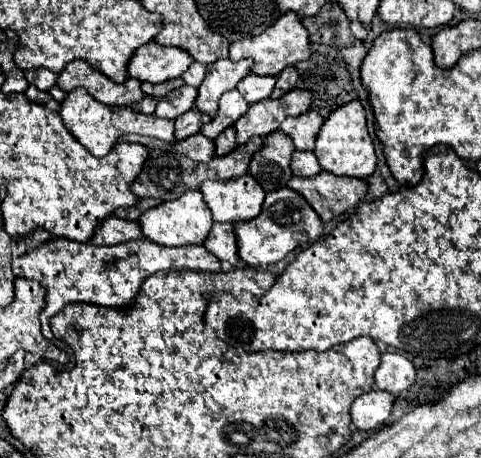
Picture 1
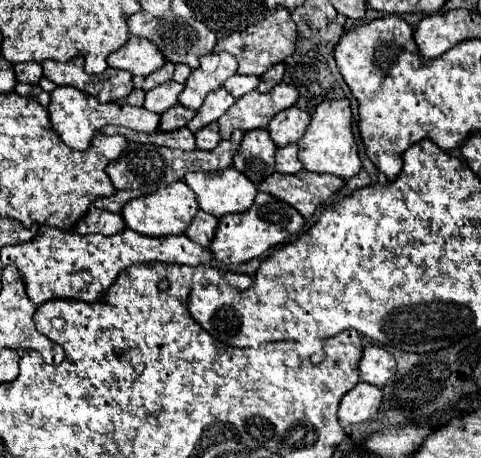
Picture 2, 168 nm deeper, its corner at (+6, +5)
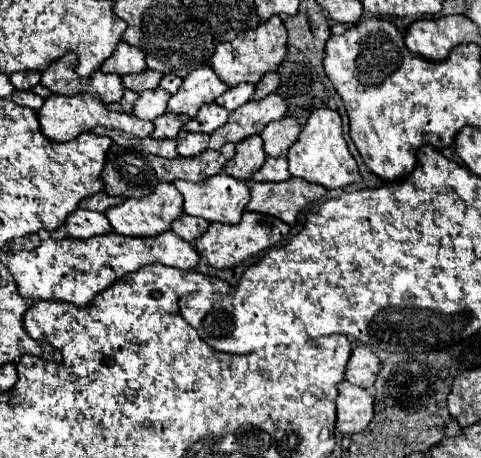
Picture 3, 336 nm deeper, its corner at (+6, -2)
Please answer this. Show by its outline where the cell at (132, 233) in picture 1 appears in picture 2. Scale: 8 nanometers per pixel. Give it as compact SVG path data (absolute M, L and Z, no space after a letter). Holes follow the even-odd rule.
M88 209L88 213L84 213L84 217L76 223L76 231L86 235L86 233L102 233L102 235L114 235L120 233L124 229L124 221L120 217L120 213L110 213L110 211L102 211L102 209Z

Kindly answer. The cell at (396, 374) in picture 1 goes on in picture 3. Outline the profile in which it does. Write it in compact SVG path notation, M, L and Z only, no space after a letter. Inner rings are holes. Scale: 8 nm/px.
M358 344L352 348L350 362L346 366L346 380L360 388L372 388L376 382L376 376L380 374L380 360L372 350L364 344Z

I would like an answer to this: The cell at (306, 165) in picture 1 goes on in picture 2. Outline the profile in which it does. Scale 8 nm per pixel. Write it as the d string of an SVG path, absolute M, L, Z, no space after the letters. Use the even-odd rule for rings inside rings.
M296 145L280 147L280 149L276 151L274 161L276 161L274 167L276 167L278 173L296 173L296 171L302 169L302 165L300 165L300 161L298 161L298 149L296 149Z

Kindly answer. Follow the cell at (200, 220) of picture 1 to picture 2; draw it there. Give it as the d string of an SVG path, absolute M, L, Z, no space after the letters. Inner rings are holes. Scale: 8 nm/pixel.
M178 181L174 185L162 187L156 193L148 193L136 199L130 199L120 215L126 223L128 229L138 231L142 235L152 235L152 237L160 237L160 235L180 235L184 233L184 229L188 227L188 221L192 221L192 217L196 215L196 197L192 197L192 189L188 189L188 185L184 185L184 181Z

